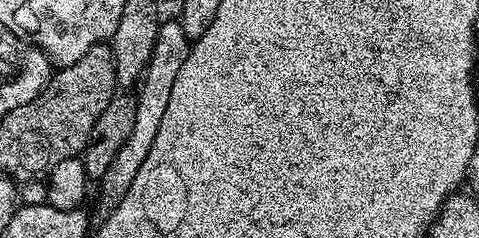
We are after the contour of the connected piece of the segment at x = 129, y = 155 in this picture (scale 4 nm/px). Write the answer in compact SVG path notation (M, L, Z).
M165 19L158 30L158 38L154 42L154 54L150 54L150 63L138 85L140 96L135 97L136 114L134 116L134 130L130 130L130 138L126 138L122 150L110 162L106 174L99 177L98 184L104 193L100 196L101 213L113 212L116 203L130 190L130 182L134 182L134 174L138 174L138 166L146 162L146 154L150 154L150 146L154 146L154 138L162 126L162 118L166 114L166 105L170 102L170 93L174 91L174 81L182 71L182 62L186 62L190 38L179 19Z

